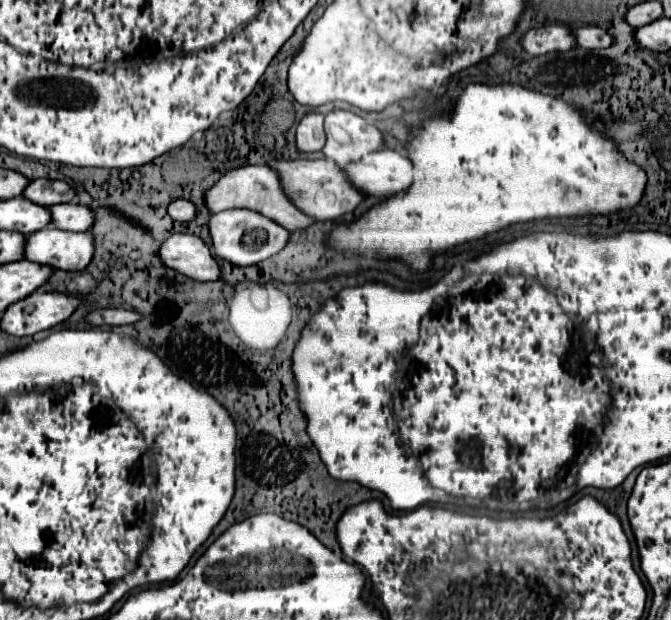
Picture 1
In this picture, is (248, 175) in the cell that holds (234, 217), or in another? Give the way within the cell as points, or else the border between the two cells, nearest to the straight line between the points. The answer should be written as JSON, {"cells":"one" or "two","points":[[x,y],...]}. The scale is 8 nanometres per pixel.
{"cells":"two","points":[[213,215],[229,208],[255,209],[257,212],[262,212],[265,216],[271,217],[271,220],[276,220],[285,228],[292,230],[292,232]]}

